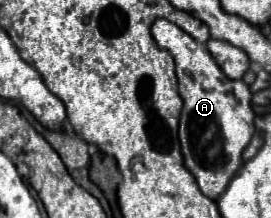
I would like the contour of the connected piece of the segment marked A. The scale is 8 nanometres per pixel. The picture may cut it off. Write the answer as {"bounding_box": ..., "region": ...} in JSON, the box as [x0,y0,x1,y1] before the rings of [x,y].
{"bounding_box":[151,18,255,200],"region":[[[165,18],[155,20],[151,34],[153,34],[157,46],[169,50],[175,60],[175,72],[177,72],[177,80],[179,80],[179,96],[183,98],[183,112],[181,112],[181,120],[179,120],[179,144],[181,144],[185,168],[195,176],[195,180],[199,176],[201,192],[207,198],[217,200],[227,190],[229,182],[237,176],[237,172],[241,170],[243,150],[249,146],[249,142],[255,134],[255,112],[251,106],[251,98],[253,98],[251,90],[243,80],[225,78],[223,70],[217,66],[217,62],[209,54],[207,46],[197,42],[195,38],[191,38],[187,32],[183,32],[173,22],[169,22]]]}

